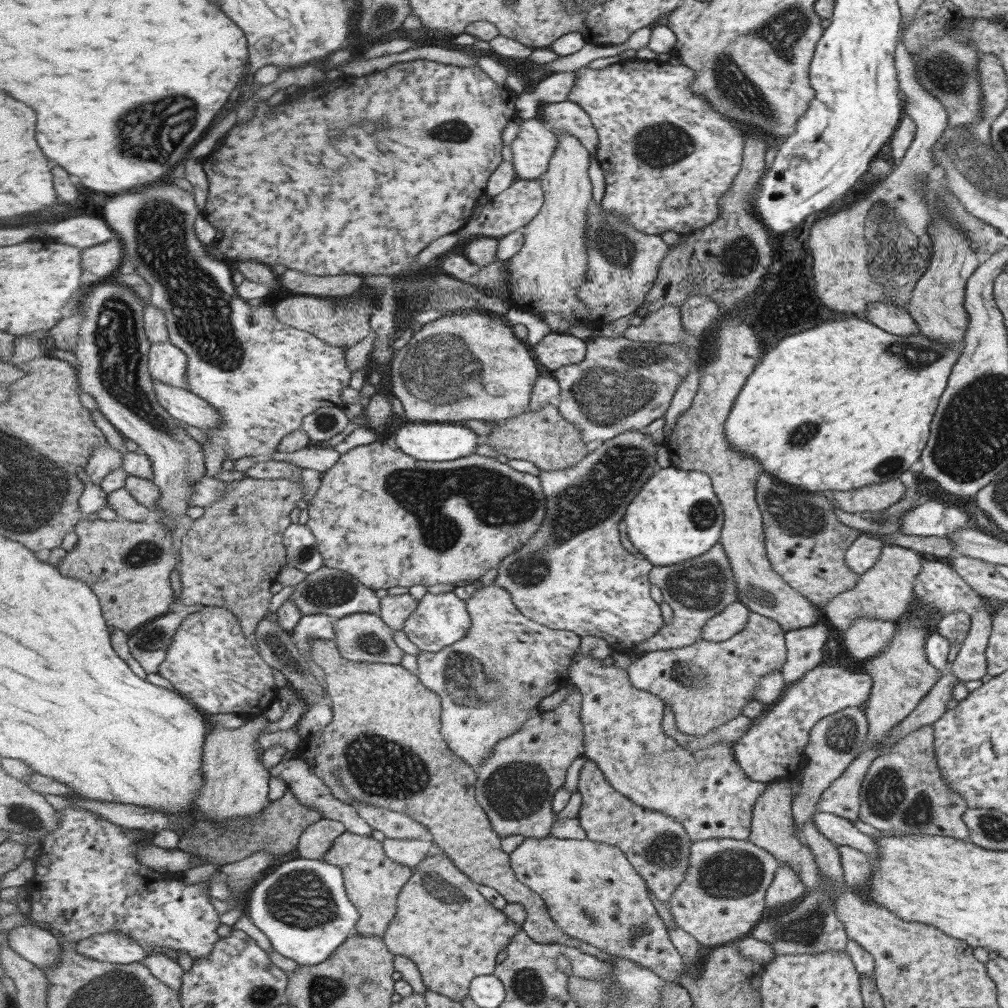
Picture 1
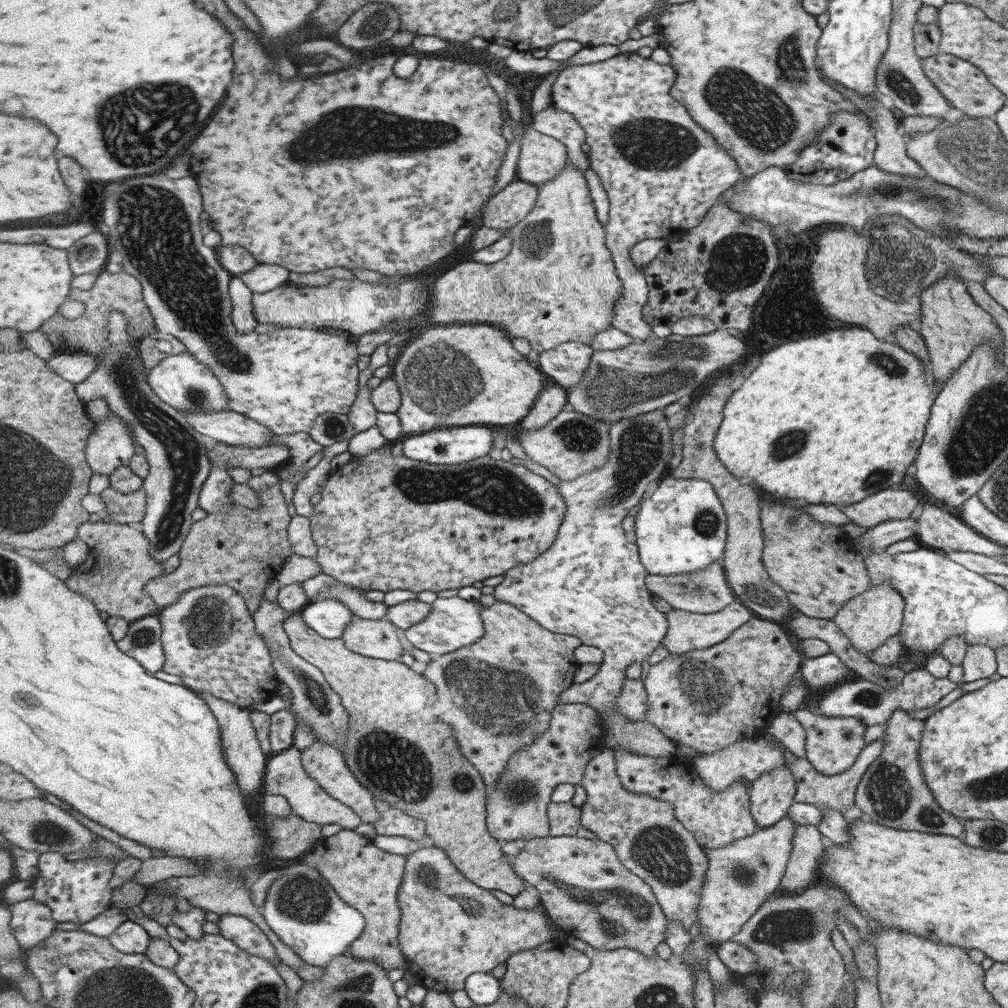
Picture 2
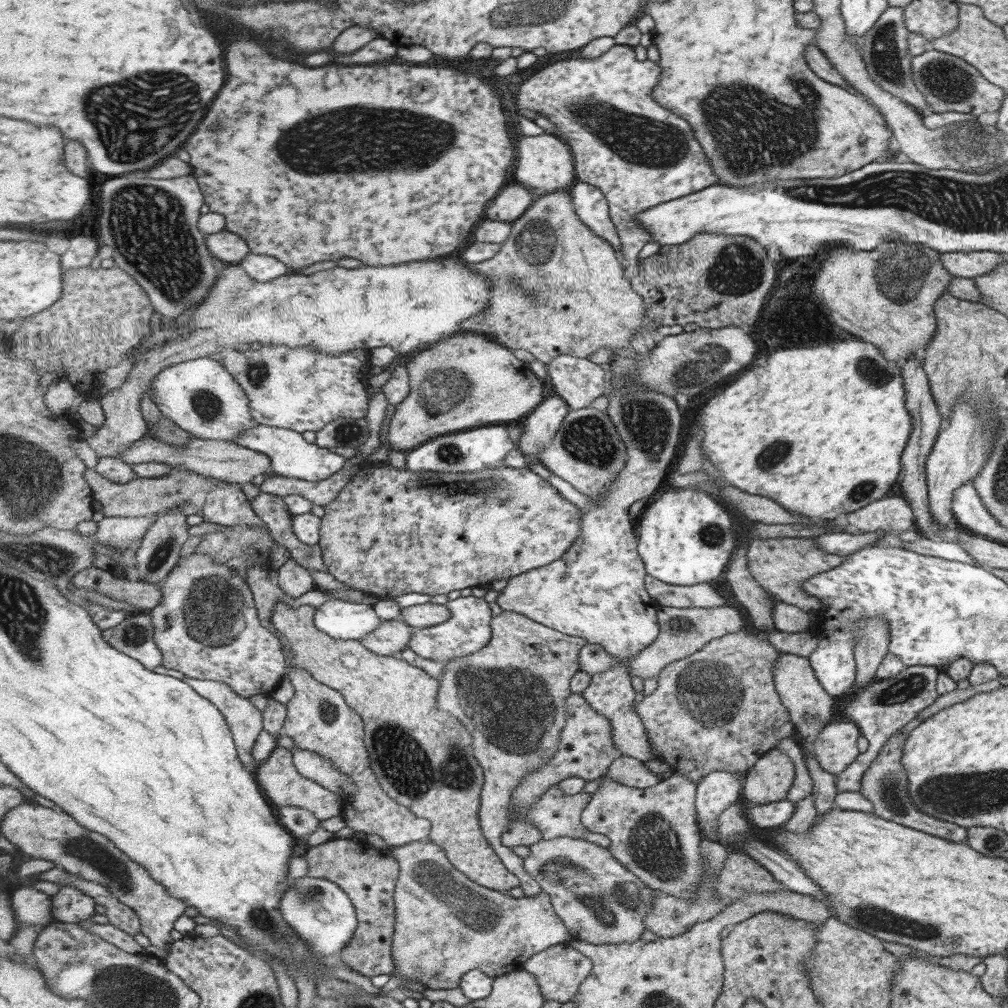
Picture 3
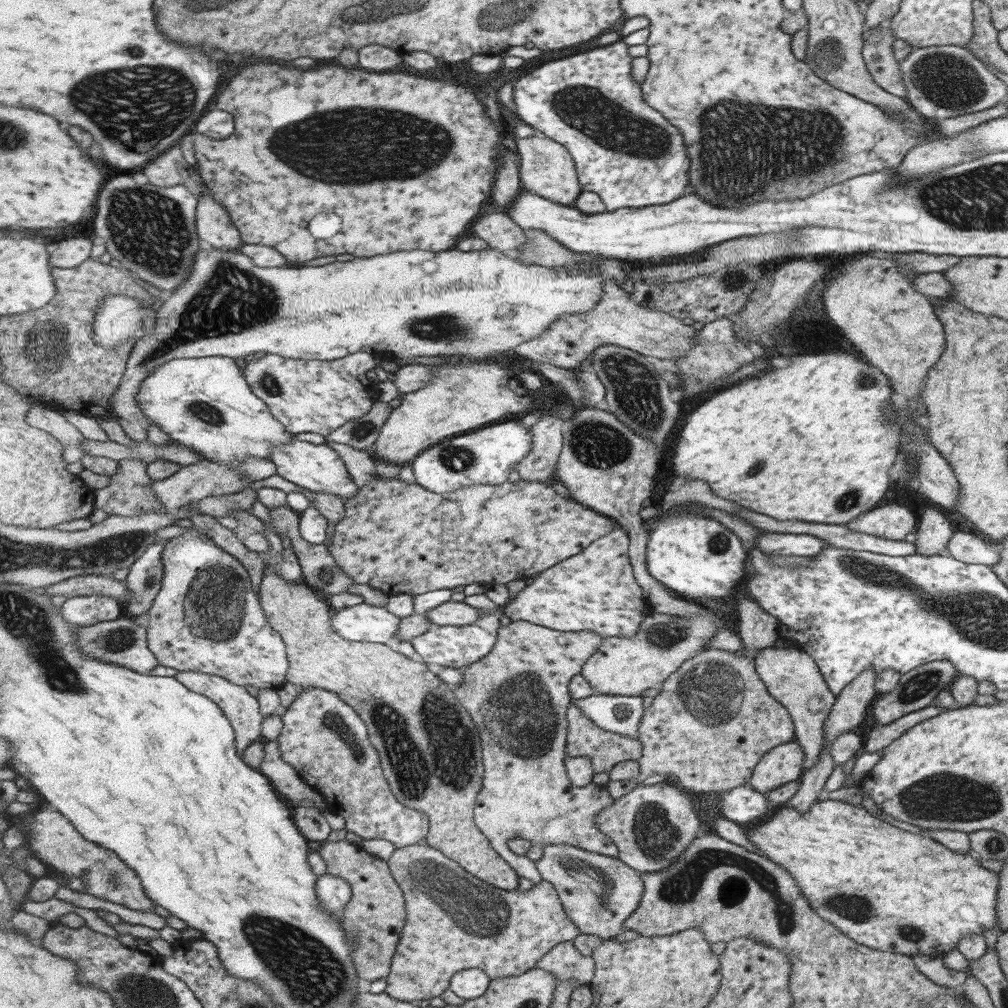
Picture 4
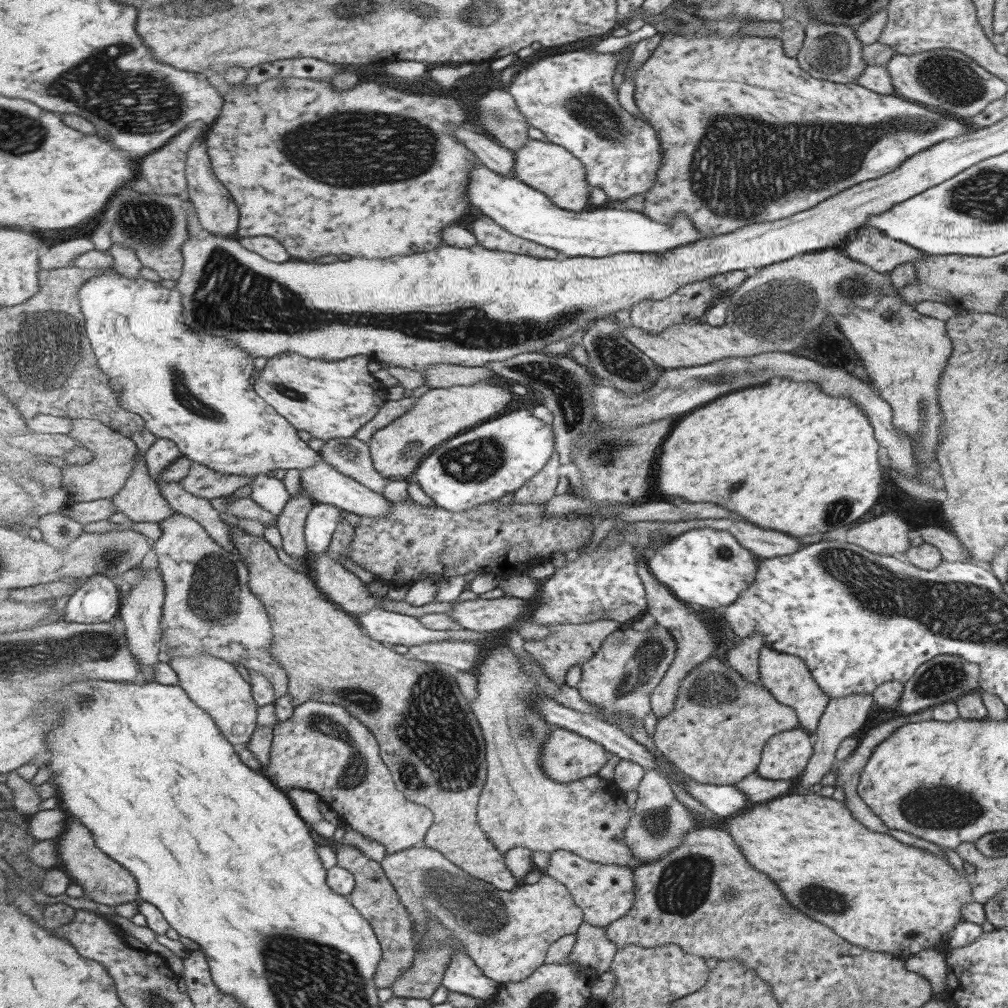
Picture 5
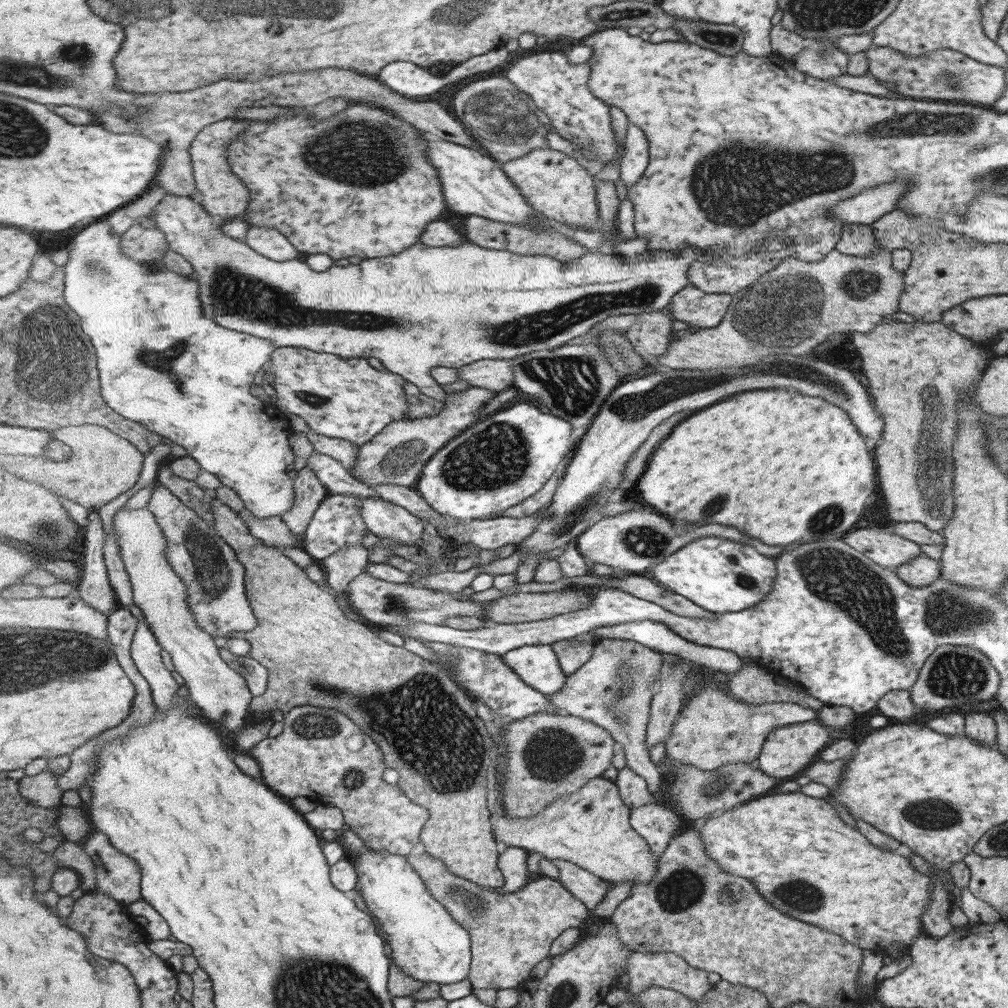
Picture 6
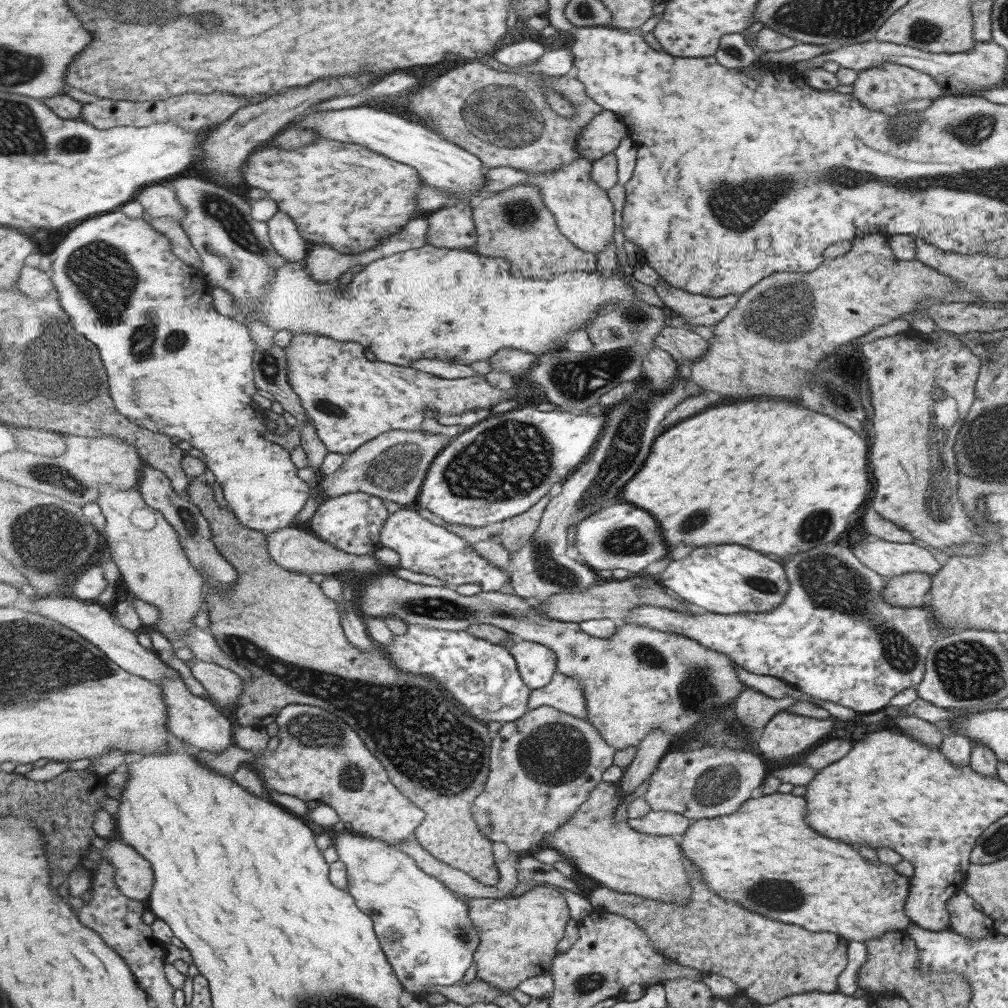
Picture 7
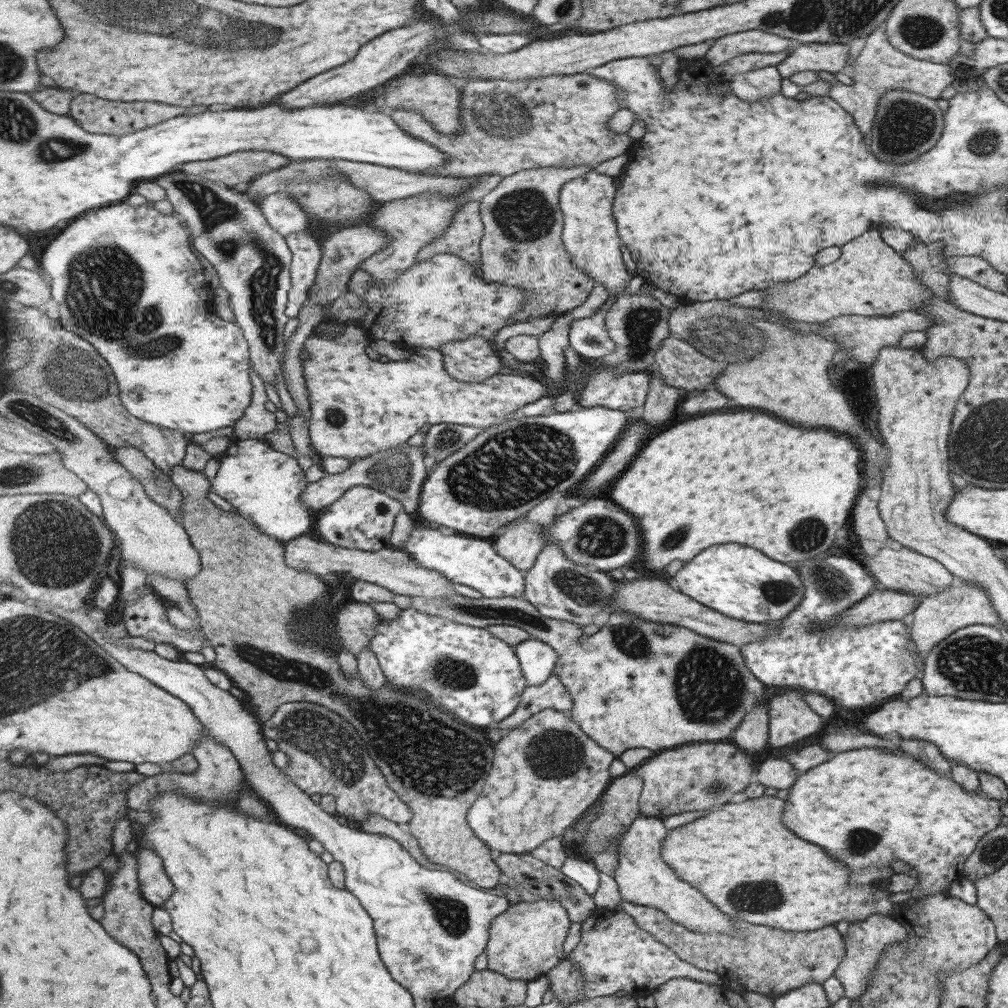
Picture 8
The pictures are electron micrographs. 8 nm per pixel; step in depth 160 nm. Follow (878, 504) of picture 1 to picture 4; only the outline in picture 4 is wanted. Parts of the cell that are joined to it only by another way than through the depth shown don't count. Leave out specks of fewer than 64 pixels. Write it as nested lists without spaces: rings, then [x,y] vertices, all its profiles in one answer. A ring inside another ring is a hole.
[[[895,502],[866,511],[847,522],[849,530],[861,534],[872,534],[885,540],[904,540],[904,536],[914,530],[915,518],[909,504]]]

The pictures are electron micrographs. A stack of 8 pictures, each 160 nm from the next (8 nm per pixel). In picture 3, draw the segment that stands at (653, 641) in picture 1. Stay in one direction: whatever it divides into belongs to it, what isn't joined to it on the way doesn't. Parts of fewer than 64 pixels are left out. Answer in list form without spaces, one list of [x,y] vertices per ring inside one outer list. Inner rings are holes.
[[[648,575],[646,588],[652,597],[660,602],[660,607],[675,608],[715,608],[727,604],[727,600],[715,590],[713,584],[697,584],[683,587],[663,583]]]

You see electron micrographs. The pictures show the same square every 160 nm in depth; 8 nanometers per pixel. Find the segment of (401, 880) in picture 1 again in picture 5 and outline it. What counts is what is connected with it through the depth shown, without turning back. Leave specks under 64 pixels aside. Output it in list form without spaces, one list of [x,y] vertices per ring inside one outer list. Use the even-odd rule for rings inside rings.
[[[337,844],[337,858],[339,866],[349,869],[356,878],[356,887],[347,898],[355,908],[359,909],[362,916],[374,926],[374,932],[382,945],[383,959],[379,971],[375,975],[375,984],[379,990],[393,988],[393,985],[403,977],[416,960],[414,920],[408,908],[402,903],[399,893],[386,875],[382,863],[371,860],[364,852],[350,844]]]

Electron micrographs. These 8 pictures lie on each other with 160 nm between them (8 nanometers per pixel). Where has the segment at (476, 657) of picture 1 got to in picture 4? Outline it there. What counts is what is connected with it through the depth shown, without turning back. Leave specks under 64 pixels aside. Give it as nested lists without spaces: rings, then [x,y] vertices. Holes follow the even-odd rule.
[[[527,620],[512,621],[511,624],[501,627],[498,633],[498,642],[494,646],[494,650],[491,651],[486,658],[467,666],[465,673],[463,673],[463,683],[461,683],[459,687],[453,687],[456,695],[459,696],[459,700],[461,700],[461,704],[471,713],[470,715],[478,724],[479,730],[482,733],[482,747],[484,748],[486,769],[482,788],[483,792],[478,796],[479,806],[476,807],[477,810],[475,810],[474,814],[478,827],[490,840],[493,848],[518,872],[518,875],[532,881],[535,885],[539,884],[545,878],[543,878],[536,861],[531,860],[528,856],[519,856],[510,849],[510,840],[512,838],[542,841],[546,845],[570,844],[571,846],[577,846],[589,852],[597,852],[605,856],[619,858],[620,850],[618,844],[615,844],[615,841],[597,826],[598,816],[606,808],[615,804],[616,798],[613,798],[613,796],[609,794],[606,785],[600,785],[595,782],[583,788],[575,788],[566,767],[566,745],[568,744],[569,728],[568,711],[570,710],[573,699],[570,693],[570,682],[575,675],[581,674],[583,667],[586,666],[586,662],[599,650],[599,647],[602,646],[602,642],[605,639],[604,636],[593,631],[563,632],[559,629],[546,627],[545,625],[533,624]]]

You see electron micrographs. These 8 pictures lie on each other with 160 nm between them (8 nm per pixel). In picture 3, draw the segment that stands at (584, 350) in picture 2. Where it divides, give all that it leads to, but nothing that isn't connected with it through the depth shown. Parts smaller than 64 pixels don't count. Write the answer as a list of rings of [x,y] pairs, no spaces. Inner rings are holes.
[[[560,354],[545,364],[557,395],[564,398],[571,410],[591,406],[599,396],[608,393],[607,413],[616,424],[619,436],[627,446],[627,467],[604,494],[591,497],[593,506],[583,512],[582,536],[559,560],[547,566],[515,576],[499,592],[498,606],[518,612],[571,636],[580,636],[591,644],[602,644],[616,660],[607,672],[596,674],[582,695],[614,728],[614,739],[624,756],[639,760],[658,759],[658,752],[648,739],[641,718],[637,716],[634,698],[638,692],[631,684],[630,658],[637,656],[660,635],[658,621],[660,602],[646,588],[646,564],[638,551],[639,537],[633,531],[629,510],[653,496],[667,476],[667,468],[675,458],[681,440],[683,414],[675,398],[654,391],[632,378],[638,360],[614,355],[608,367],[587,358]]]

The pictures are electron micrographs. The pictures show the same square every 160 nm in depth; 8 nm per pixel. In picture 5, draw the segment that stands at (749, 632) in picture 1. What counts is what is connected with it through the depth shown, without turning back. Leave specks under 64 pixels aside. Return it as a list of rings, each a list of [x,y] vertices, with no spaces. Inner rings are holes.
[[[711,657],[692,672],[682,682],[678,702],[671,714],[659,720],[653,733],[657,748],[691,778],[703,784],[735,785],[744,776],[757,770],[762,748],[769,738],[798,726],[794,708],[781,704],[767,689],[751,684],[739,676],[727,662]]]

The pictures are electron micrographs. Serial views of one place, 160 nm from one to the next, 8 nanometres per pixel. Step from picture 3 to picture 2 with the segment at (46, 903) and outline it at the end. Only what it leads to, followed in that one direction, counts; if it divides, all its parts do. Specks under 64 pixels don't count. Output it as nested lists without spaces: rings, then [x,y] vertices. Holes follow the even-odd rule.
[[[36,898],[9,904],[13,918],[11,928],[21,948],[26,952],[39,948],[55,932],[52,910]]]

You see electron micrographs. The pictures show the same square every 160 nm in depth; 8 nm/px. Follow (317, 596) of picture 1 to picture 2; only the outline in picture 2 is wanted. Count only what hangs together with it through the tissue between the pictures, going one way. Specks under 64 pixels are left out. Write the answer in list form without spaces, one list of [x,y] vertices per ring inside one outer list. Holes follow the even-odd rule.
[[[337,582],[337,585],[326,588],[326,592],[322,592],[319,598],[312,601],[322,601],[325,599],[342,600],[352,611],[361,618],[367,620],[386,619],[390,606],[384,602],[371,602],[365,595],[364,591],[359,588],[345,585]]]

